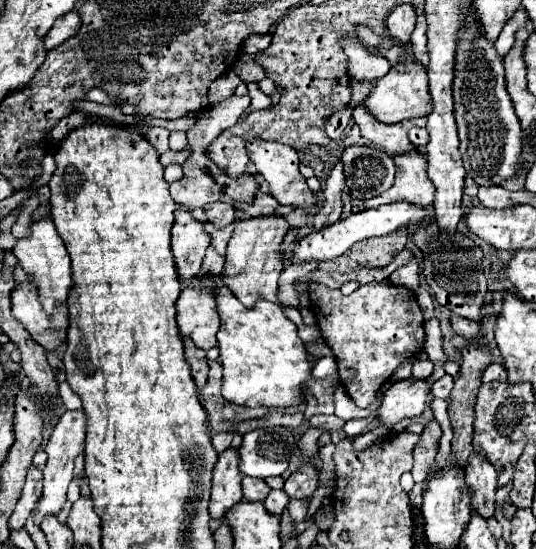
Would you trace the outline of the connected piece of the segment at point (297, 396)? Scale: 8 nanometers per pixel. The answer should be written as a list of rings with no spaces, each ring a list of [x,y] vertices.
[[[204,275],[198,281],[214,293],[216,309],[220,315],[218,349],[224,367],[222,397],[230,403],[248,407],[298,405],[304,399],[300,385],[304,385],[312,377],[312,367],[308,365],[304,343],[298,337],[296,325],[282,313],[280,305],[258,299],[252,309],[246,309],[226,289],[222,275]]]

